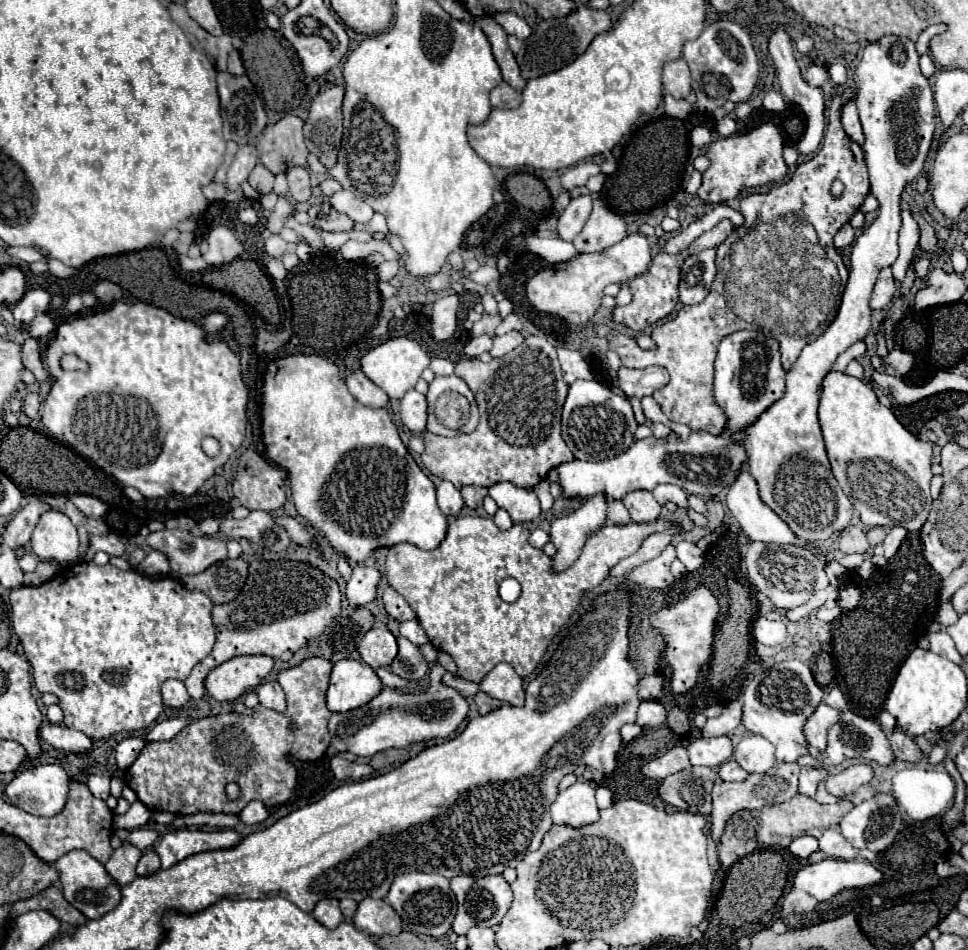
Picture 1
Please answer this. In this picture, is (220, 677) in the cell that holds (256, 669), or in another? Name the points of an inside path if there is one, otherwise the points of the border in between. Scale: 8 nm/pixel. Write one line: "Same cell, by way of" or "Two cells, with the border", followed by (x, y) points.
Same cell, by way of (232, 687)

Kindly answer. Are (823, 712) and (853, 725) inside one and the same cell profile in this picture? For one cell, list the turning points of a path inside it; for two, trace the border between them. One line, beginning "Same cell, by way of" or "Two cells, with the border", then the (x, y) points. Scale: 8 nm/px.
Two cells, with the border (823, 753), (825, 753), (825, 750), (828, 746), (828, 731), (835, 724), (837, 724), (837, 722), (839, 722), (841, 712)

